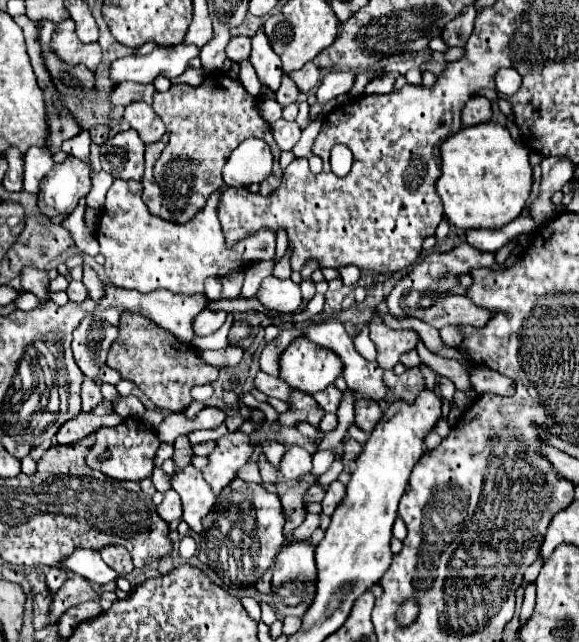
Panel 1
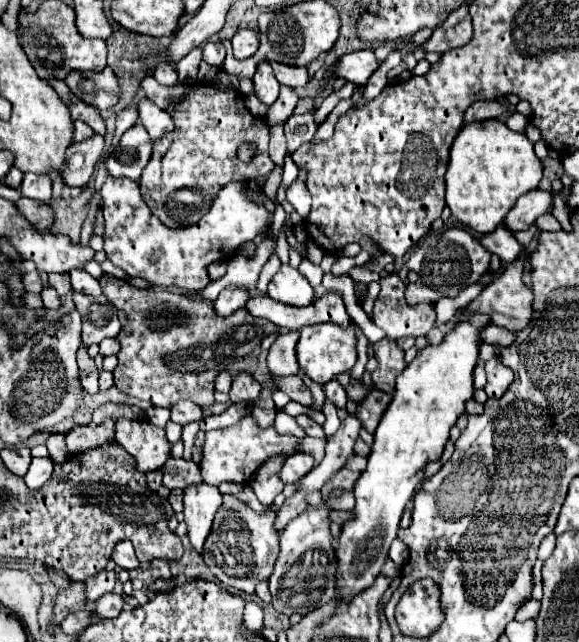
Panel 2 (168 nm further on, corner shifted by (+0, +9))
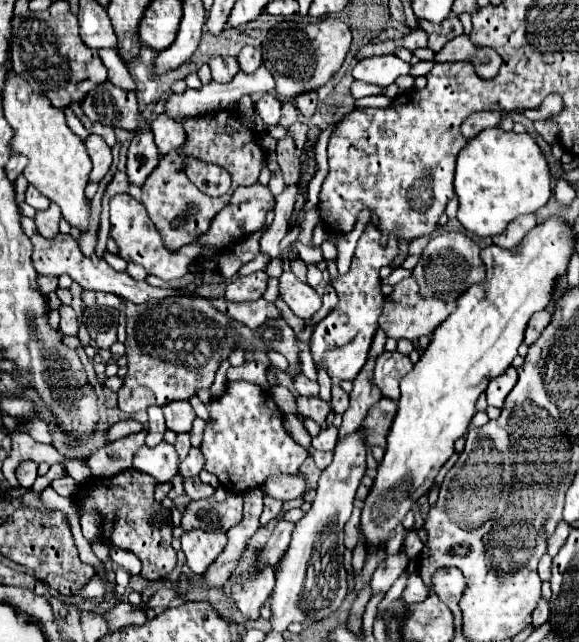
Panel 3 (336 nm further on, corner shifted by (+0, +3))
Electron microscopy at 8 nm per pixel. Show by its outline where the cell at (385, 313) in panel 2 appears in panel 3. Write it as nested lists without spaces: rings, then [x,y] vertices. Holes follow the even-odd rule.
[[[405,278],[399,284],[393,286],[393,292],[385,298],[385,306],[383,306],[383,314],[379,316],[379,326],[385,330],[387,336],[401,340],[417,340],[421,336],[433,334],[433,330],[449,316],[449,310],[445,306],[445,302],[437,302],[437,298],[421,298],[417,294],[417,282],[413,282],[413,278]]]

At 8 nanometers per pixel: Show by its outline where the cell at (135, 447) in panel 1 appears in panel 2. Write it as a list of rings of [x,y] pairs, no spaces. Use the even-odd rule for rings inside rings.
[[[117,420],[117,442],[137,460],[141,472],[159,470],[171,458],[165,430],[145,420]]]

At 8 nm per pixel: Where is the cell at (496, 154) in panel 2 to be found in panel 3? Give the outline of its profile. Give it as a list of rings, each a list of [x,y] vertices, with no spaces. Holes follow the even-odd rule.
[[[487,128],[459,152],[455,194],[459,198],[457,218],[465,230],[481,238],[497,236],[513,218],[537,212],[547,204],[551,196],[549,164],[531,134]]]

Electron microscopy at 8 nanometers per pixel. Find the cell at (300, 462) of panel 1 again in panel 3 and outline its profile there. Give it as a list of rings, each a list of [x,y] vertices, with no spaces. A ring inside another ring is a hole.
[[[301,472],[297,474],[279,474],[279,476],[273,476],[273,478],[267,478],[263,482],[263,490],[277,498],[277,500],[297,500],[303,496],[303,492],[307,490],[307,482],[305,482],[305,476]]]

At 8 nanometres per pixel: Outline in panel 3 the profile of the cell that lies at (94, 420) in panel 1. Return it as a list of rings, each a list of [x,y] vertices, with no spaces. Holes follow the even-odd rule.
[[[145,430],[127,434],[93,452],[89,458],[85,458],[85,464],[91,468],[93,476],[113,476],[121,470],[131,468],[133,454],[137,452],[137,446],[141,446],[143,442],[145,442]]]

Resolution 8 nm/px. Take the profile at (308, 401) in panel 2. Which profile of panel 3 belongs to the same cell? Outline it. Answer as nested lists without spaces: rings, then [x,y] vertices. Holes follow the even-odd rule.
[[[299,396],[297,398],[297,410],[303,418],[311,418],[317,424],[323,424],[327,414],[331,412],[327,402],[323,402],[319,396]]]

